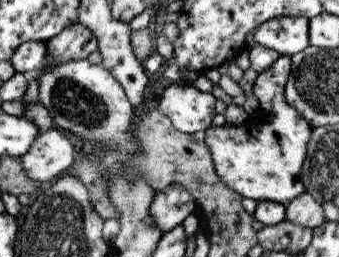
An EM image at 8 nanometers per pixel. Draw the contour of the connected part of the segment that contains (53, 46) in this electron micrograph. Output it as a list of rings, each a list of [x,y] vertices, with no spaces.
[[[75,21],[61,30],[57,35],[45,42],[47,55],[44,55],[44,62],[35,72],[35,78],[39,79],[39,74],[43,68],[49,68],[59,62],[67,60],[82,60],[97,51],[97,40],[89,31],[89,28]]]

